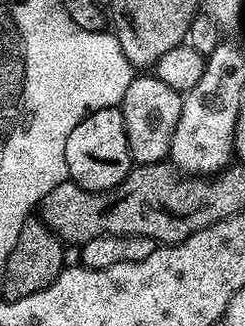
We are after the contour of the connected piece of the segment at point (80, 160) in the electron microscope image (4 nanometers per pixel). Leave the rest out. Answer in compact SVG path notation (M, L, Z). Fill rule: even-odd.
M110 106L85 116L65 140L65 164L68 179L86 190L108 190L121 184L133 169L122 109Z

